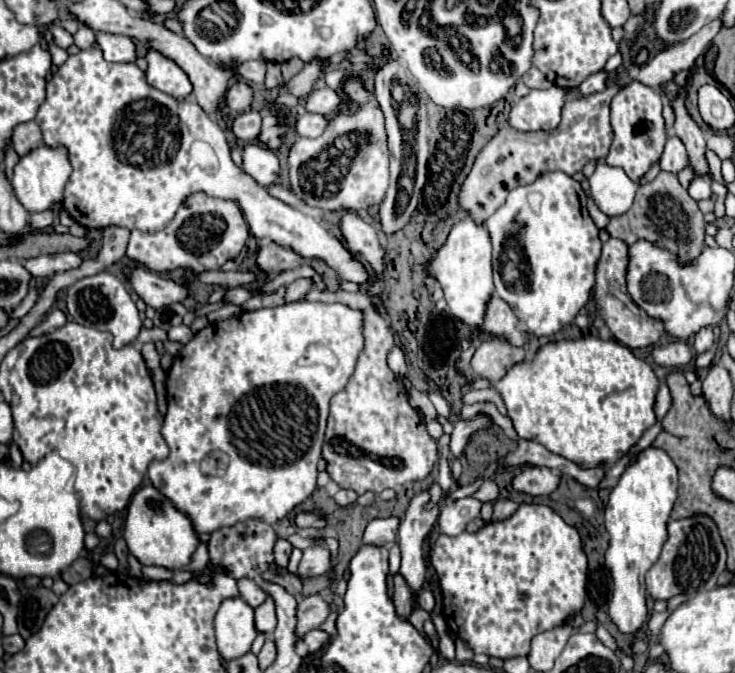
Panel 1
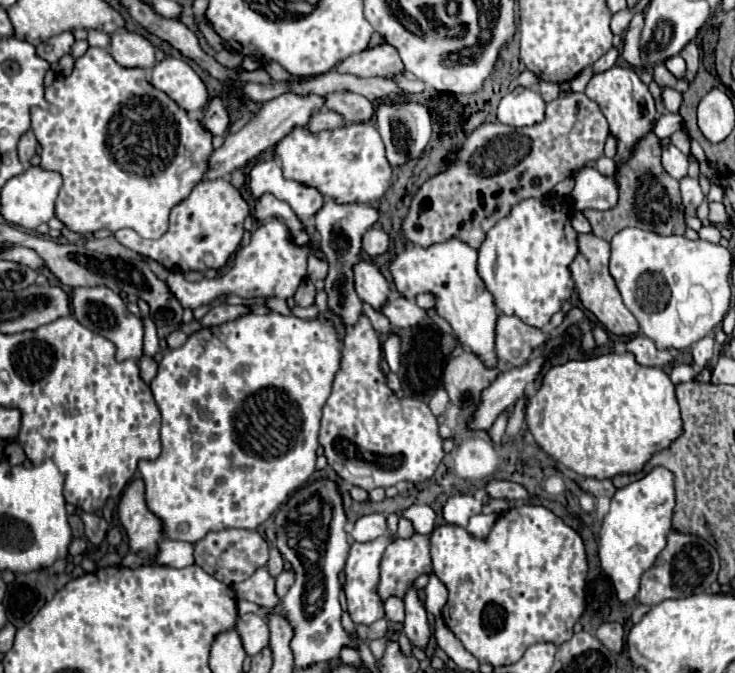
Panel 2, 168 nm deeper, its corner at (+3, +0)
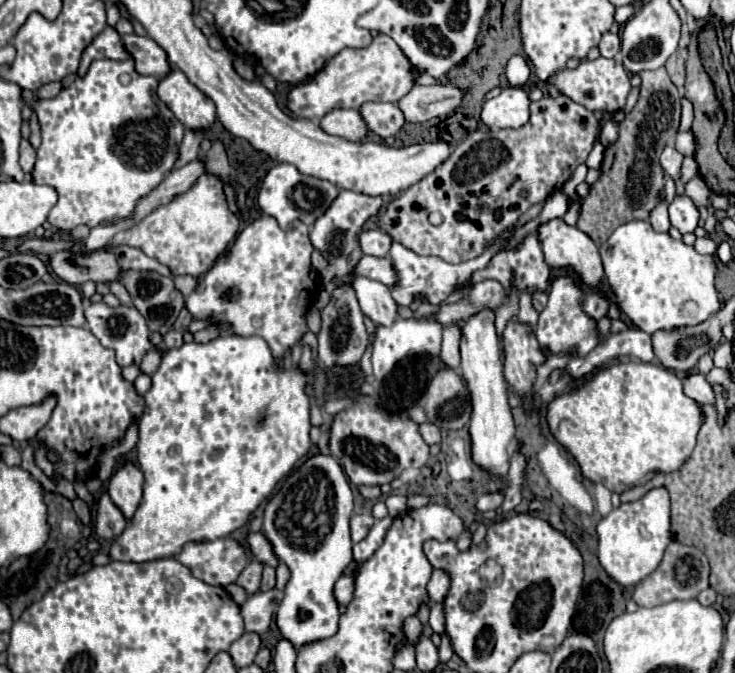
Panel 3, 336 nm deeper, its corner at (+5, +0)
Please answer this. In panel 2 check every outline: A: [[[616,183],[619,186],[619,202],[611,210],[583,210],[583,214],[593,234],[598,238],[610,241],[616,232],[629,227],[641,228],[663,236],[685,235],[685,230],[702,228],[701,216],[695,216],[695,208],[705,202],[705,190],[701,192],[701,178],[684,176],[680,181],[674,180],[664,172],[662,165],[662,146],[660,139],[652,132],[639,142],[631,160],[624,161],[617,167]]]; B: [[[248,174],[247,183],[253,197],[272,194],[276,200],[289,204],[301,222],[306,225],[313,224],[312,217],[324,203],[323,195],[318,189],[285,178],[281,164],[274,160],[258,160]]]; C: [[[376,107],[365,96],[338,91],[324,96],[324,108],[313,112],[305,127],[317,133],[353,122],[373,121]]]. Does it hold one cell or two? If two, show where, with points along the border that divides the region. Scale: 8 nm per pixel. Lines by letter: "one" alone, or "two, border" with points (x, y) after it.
A: two, border (679, 181), (679, 191), (685, 211), (684, 220), (687, 226)
B: one
C: two, border (324, 107), (326, 106), (335, 111), (345, 123)

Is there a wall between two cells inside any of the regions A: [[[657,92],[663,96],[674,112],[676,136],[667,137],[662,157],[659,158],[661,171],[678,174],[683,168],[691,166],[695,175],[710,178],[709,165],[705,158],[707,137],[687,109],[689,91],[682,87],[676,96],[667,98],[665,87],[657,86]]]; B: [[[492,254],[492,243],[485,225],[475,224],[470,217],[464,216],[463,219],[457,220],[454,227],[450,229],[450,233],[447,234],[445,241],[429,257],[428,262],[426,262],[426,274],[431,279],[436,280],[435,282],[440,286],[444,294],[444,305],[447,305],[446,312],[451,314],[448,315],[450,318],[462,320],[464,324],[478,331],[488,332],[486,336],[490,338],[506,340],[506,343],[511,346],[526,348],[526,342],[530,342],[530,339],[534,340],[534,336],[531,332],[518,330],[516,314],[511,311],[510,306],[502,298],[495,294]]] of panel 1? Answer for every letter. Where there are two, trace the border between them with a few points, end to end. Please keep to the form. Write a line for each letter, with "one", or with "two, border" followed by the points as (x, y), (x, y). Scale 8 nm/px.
A: two, border (675, 136), (683, 143), (690, 165)
B: two, border (494, 294), (486, 304), (482, 330)

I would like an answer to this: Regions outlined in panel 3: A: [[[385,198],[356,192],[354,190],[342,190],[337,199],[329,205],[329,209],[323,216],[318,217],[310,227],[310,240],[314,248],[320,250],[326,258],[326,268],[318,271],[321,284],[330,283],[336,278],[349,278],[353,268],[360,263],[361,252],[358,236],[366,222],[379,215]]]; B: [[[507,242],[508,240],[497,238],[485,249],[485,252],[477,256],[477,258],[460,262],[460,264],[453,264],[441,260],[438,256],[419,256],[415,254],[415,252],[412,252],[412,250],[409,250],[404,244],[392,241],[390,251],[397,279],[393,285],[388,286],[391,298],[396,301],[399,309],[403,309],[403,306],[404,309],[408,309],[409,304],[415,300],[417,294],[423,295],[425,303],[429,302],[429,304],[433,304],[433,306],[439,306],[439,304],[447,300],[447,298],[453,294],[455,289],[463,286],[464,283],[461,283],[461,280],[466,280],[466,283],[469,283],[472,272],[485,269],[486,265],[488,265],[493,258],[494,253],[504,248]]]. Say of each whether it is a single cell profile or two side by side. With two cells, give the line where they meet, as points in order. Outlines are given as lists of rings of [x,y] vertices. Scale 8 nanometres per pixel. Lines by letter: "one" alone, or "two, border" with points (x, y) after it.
A: one
B: one

